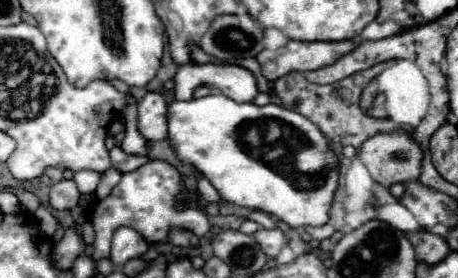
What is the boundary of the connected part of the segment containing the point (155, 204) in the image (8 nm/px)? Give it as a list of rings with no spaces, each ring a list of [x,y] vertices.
[[[148,161],[142,167],[138,167],[136,171],[124,173],[120,183],[112,189],[112,193],[104,201],[96,203],[90,211],[90,221],[96,231],[92,259],[98,261],[98,259],[104,259],[110,255],[112,233],[124,225],[142,233],[142,237],[148,243],[164,241],[172,227],[186,227],[186,229],[194,231],[198,237],[206,235],[210,229],[210,223],[208,223],[208,217],[204,211],[200,211],[200,209],[176,211],[174,209],[174,203],[178,199],[184,199],[180,189],[182,189],[180,187],[180,173],[166,161]]]

